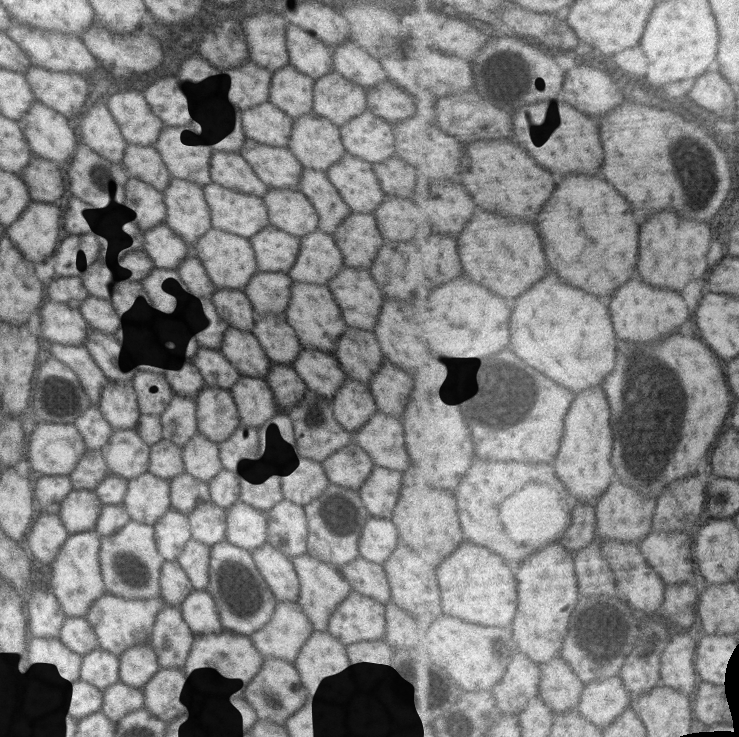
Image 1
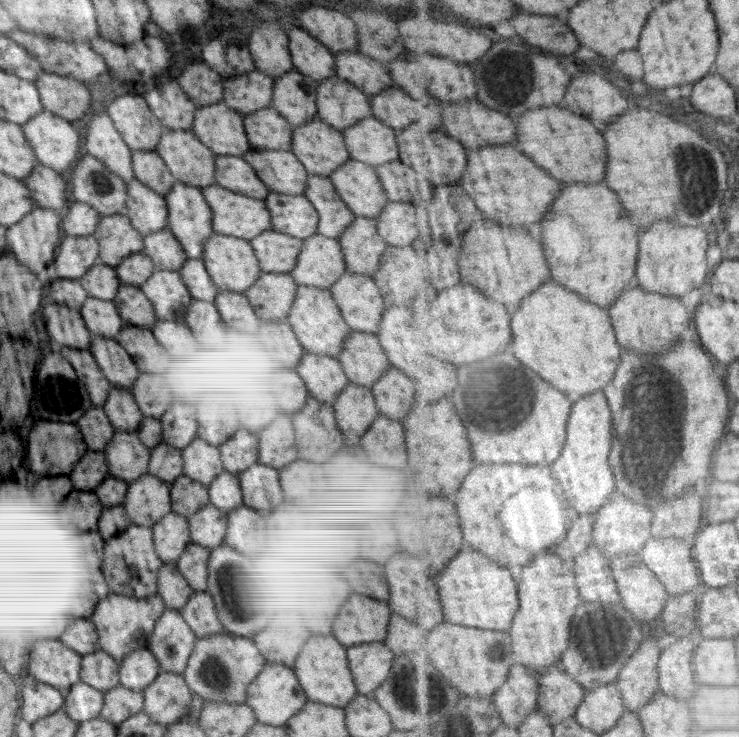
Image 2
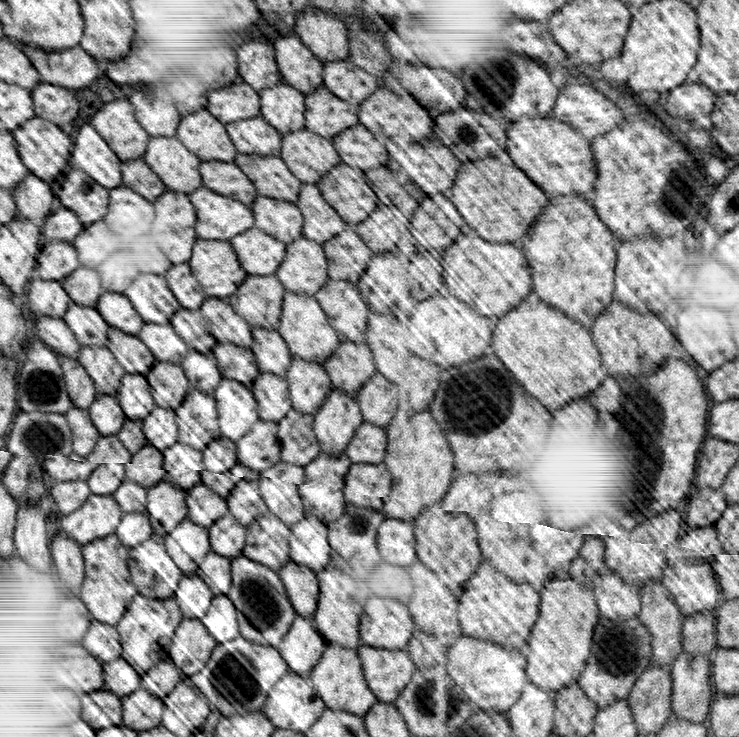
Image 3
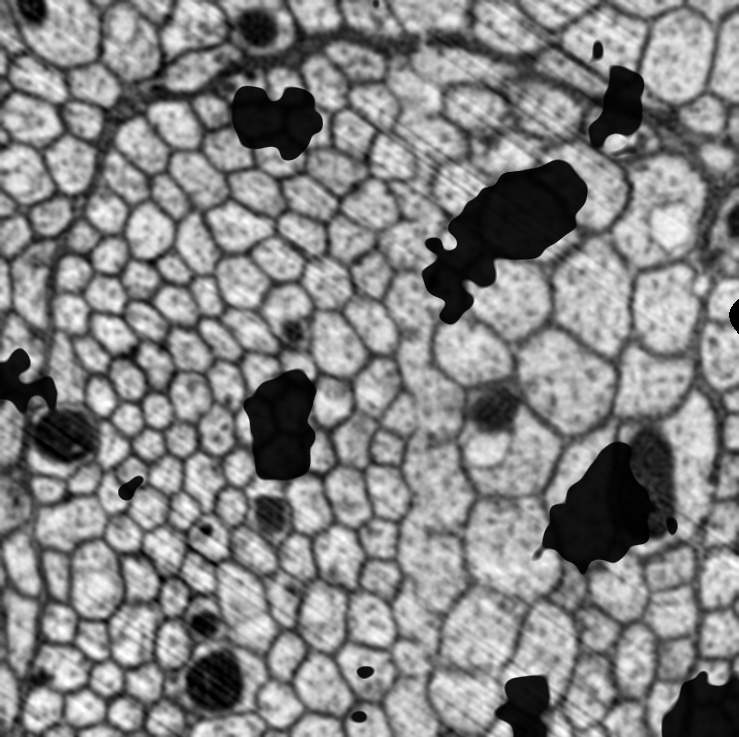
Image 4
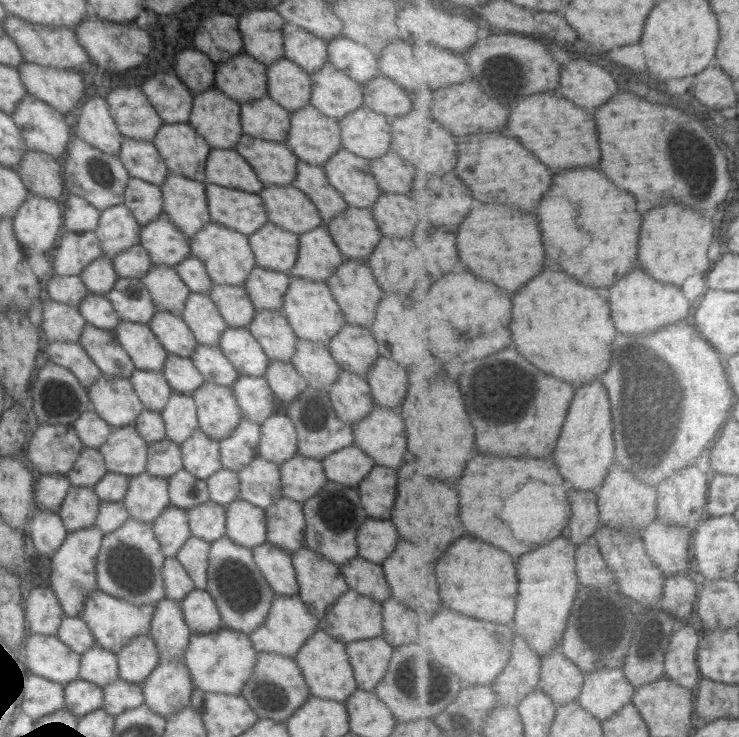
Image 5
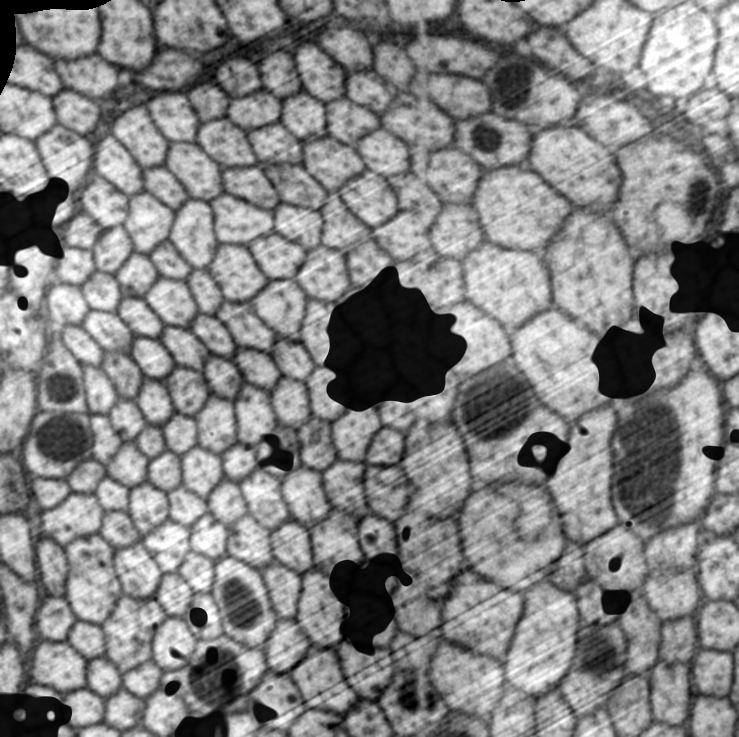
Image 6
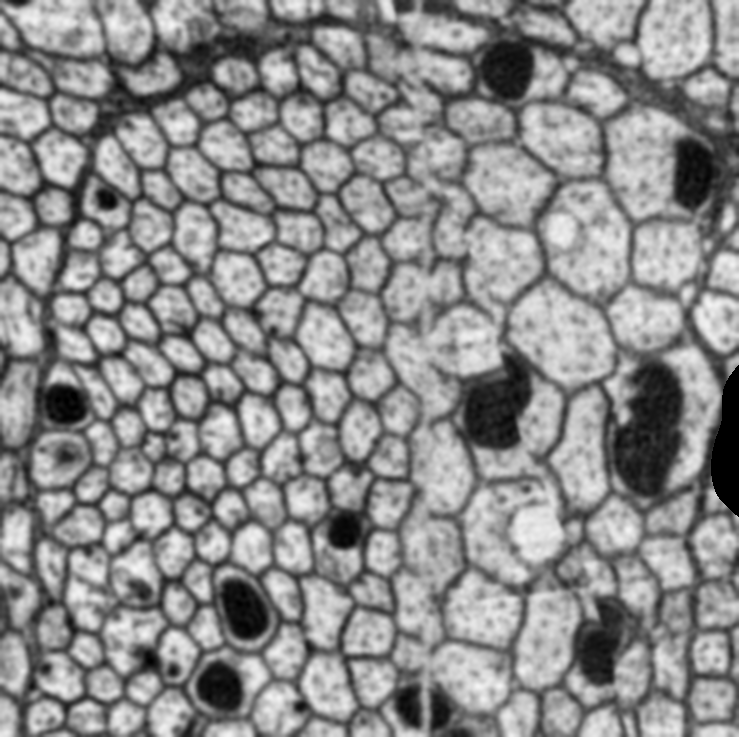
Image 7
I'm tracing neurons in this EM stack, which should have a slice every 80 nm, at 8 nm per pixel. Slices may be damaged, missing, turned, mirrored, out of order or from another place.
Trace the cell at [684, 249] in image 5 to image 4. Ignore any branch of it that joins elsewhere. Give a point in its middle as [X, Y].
[666, 314]

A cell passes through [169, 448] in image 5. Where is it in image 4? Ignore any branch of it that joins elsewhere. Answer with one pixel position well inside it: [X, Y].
[165, 475]

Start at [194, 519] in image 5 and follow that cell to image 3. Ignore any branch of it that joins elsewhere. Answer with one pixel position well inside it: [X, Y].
[227, 538]

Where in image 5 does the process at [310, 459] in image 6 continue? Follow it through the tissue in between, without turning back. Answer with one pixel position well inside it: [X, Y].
[319, 434]

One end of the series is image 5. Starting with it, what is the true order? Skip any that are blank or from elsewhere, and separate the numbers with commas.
5, 1, 2, 7, 3, 6, 4

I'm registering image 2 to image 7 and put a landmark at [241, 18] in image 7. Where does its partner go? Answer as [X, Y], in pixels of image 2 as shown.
[237, 6]

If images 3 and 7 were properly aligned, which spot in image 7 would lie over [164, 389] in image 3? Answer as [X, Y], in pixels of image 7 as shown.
[187, 404]

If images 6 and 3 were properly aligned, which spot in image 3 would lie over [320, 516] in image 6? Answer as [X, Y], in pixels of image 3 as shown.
[339, 519]

